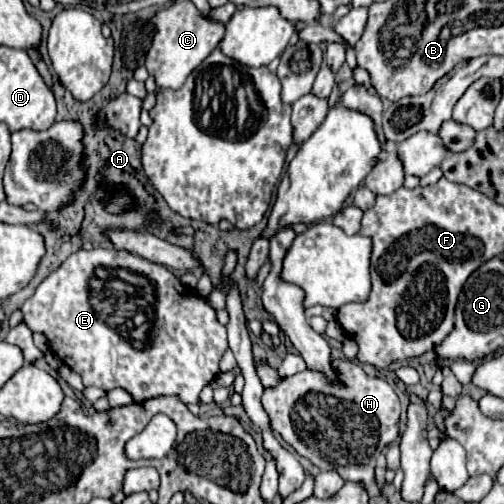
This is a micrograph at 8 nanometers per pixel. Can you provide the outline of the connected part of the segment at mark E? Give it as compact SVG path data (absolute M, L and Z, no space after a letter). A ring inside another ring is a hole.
M79 249L77 253L73 253L69 259L65 259L61 263L61 267L57 267L37 289L35 293L25 301L25 305L21 307L23 315L25 315L25 325L31 331L41 331L47 341L49 341L49 349L73 371L77 371L83 379L85 385L95 385L103 391L113 391L117 387L125 389L135 401L145 401L151 397L159 397L159 395L175 395L181 403L191 405L191 403L199 403L199 393L205 385L209 385L213 381L213 375L219 373L219 361L227 349L227 329L217 321L213 307L207 305L207 301L203 301L199 295L195 295L191 289L183 287L181 281L163 265L151 263L147 259L139 259L137 255L131 255L129 251L119 251L119 249L93 249L93 251L85 251ZM123 383L143 383L143 387L123 387Z

